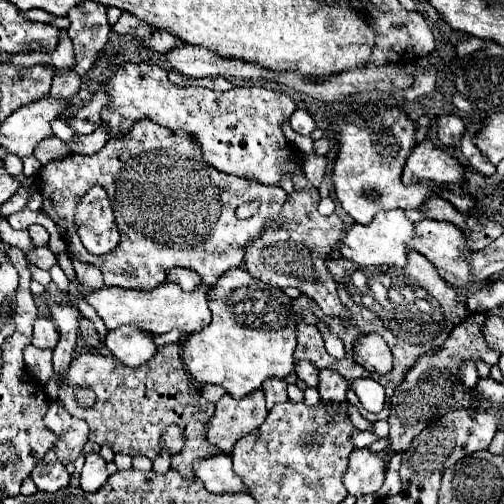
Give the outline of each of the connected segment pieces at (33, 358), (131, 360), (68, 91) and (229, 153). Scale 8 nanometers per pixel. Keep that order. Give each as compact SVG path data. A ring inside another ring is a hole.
M29 344L29 346L23 350L23 356L25 356L25 364L27 364L29 374L31 374L37 382L45 384L45 382L49 380L51 372L53 372L53 362L51 362L53 352L49 352L49 350L39 350L39 348L35 348L35 346Z
M121 326L107 332L105 346L121 364L127 366L141 366L157 350L155 336L145 330L137 330L137 326Z
M63 72L61 76L53 78L50 94L55 98L72 98L79 90L79 80L73 72Z
M145 62L125 64L123 68L119 68L109 78L107 92L111 94L113 100L103 110L103 124L109 126L111 138L121 138L121 134L125 134L125 130L131 130L131 126L137 124L141 118L149 118L159 126L165 126L169 130L183 130L185 134L189 134L199 144L205 162L225 174L237 174L237 176L241 174L241 178L251 182L279 186L281 180L285 178L291 180L295 174L301 172L299 152L297 148L295 150L291 148L281 130L281 126L295 112L295 102L283 92L273 92L257 86L233 88L229 92L215 92L207 88L181 88L167 78L167 70L163 70L157 64L145 64Z

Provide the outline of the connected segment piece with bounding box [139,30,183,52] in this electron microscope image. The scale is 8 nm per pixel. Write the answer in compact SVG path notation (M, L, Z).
M155 30L153 38L139 40L139 42L145 44L145 46L149 46L149 48L153 48L155 52L167 52L167 50L173 50L173 48L177 48L177 46L183 44L183 42L179 42L179 38L175 38L175 36L167 34L167 32L159 32L159 30Z

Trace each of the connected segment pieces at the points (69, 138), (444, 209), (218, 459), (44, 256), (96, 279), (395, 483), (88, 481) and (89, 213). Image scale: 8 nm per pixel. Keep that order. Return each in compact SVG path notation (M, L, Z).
M63 118L51 122L51 130L53 130L53 134L55 134L57 138L61 138L61 140L65 140L65 142L79 142L77 132L73 132L71 126L69 126Z
M441 196L433 198L431 202L425 202L425 206L421 206L419 210L421 210L425 216L429 216L429 218L445 220L445 222L453 222L459 230L469 232L469 230L467 230L467 222L465 222L465 220L469 218L469 214L459 212L451 202L447 202L447 200L441 198Z
M215 454L193 464L197 478L205 484L209 492L247 492L241 478L231 470L231 456Z
M35 248L27 254L27 260L31 264L35 264L37 268L43 268L43 270L49 270L51 266L57 264L57 256L51 252L51 248Z
M69 252L69 258L71 258L71 262L73 262L77 280L79 280L81 284L85 284L85 286L89 286L89 288L93 288L93 290L97 290L97 288L103 286L103 278L101 278L101 274L99 274L99 270L97 270L95 266L85 264L85 262L79 262L71 252Z
M393 454L387 466L387 478L381 486L381 490L377 492L379 498L383 496L395 496L397 490L401 490L401 480L399 480L399 462L401 462L401 454Z
M99 452L87 454L85 466L81 470L81 488L85 492L95 492L99 486L105 484L105 480L109 478L109 472L105 466L107 462L101 458Z
M93 186L85 194L75 212L75 222L77 234L91 254L109 254L117 248L119 230L103 186Z

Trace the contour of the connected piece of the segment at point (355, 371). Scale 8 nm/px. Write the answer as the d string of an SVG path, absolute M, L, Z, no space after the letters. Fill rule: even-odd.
M409 252L409 266L405 266L405 268L395 268L395 266L363 268L363 266L351 264L345 258L331 258L327 262L327 268L331 270L331 274L337 280L339 296L341 296L343 304L351 310L353 322L349 328L343 326L341 330L337 330L337 326L331 326L331 318L323 318L323 314L319 312L319 306L309 296L299 296L297 300L293 300L293 310L297 314L295 358L311 360L319 370L323 370L323 368L337 370L349 384L359 376L369 376L385 388L387 400L395 394L397 386L401 386L401 378L405 378L405 374L413 368L413 364L417 364L417 358L421 358L421 354L427 354L431 348L441 346L441 342L445 342L445 338L449 338L453 326L457 326L467 316L467 308L465 308L465 304L461 304L457 290L451 288L437 274L437 268L425 256L421 256L417 252ZM305 308L313 310L313 314L319 320L327 322L329 328L341 338L341 342L345 344L345 352L347 352L345 358L335 360L333 356L327 354L319 328L309 326L309 322L301 316ZM365 334L377 334L387 342L387 346L391 348L391 354L393 354L391 372L387 372L387 374L361 372L359 374L359 364L355 362L353 342L355 342L355 338L365 336Z

